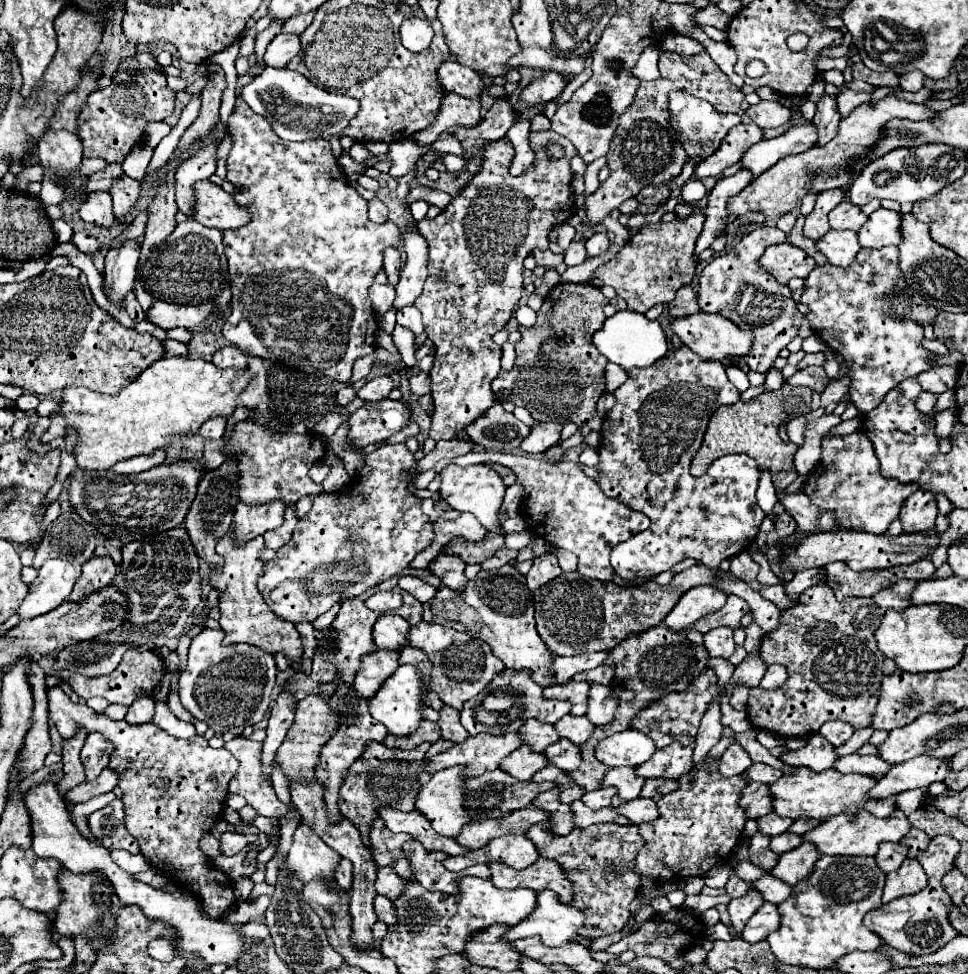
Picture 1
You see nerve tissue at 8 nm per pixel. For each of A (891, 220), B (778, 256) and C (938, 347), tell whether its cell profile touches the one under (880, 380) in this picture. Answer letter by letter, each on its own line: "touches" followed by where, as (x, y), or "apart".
A: touches (878, 248)
B: touches (810, 272)
C: touches (922, 346)

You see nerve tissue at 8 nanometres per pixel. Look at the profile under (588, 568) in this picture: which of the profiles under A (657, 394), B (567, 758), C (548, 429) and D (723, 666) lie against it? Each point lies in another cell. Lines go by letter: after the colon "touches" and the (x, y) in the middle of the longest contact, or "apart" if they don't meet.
A: touches (629, 508)
B: apart
C: touches (534, 454)
D: apart

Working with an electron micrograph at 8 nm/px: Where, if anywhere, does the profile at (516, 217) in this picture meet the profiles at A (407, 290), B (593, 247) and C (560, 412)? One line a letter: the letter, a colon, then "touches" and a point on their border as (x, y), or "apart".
A: touches (427, 259)
B: apart
C: touches (491, 387)

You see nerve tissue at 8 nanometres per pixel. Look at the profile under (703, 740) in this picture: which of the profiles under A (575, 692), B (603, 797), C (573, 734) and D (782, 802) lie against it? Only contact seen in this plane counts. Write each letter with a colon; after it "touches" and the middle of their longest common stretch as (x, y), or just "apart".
A: apart
B: apart
C: apart
D: apart

